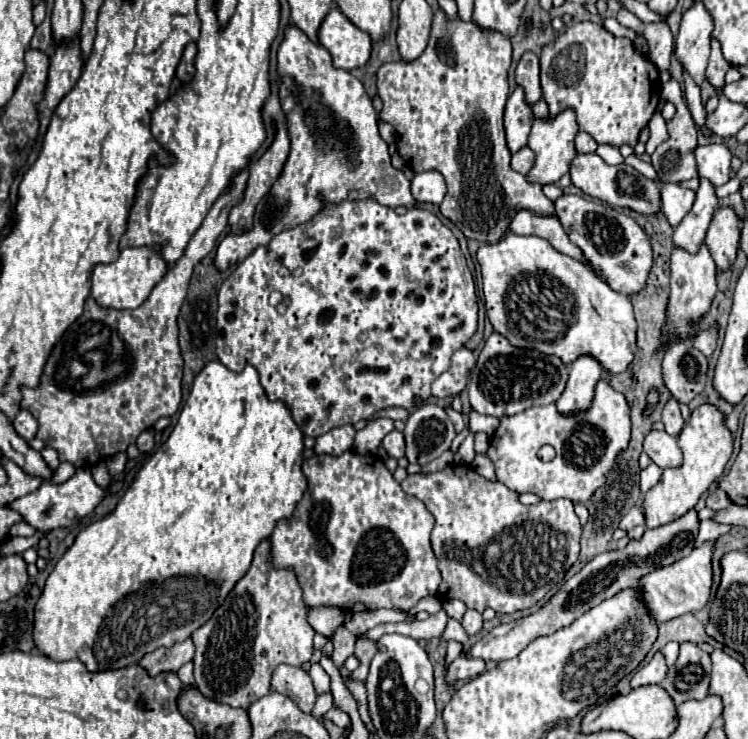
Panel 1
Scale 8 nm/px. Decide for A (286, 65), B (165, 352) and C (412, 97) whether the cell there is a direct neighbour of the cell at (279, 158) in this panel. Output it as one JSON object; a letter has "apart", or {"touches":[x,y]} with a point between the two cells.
{"A":{"touches":[271,187]},"B":{"touches":[242,198]},"C":"apart"}

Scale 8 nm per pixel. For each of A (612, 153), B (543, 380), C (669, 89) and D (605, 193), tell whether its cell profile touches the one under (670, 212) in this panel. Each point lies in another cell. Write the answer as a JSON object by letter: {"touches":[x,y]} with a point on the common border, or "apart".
{"A":"apart","B":"apart","C":{"touches":[670,182]},"D":{"touches":[660,198]}}

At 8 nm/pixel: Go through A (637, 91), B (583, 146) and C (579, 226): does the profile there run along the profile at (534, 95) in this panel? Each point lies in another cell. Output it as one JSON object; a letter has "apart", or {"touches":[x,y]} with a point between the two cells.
{"A":{"touches":[539,77]},"B":"apart","C":"apart"}

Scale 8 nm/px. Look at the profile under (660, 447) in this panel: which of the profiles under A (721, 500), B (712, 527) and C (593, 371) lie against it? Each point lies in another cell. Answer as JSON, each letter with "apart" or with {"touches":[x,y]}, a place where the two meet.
{"A":"apart","B":"apart","C":"apart"}

